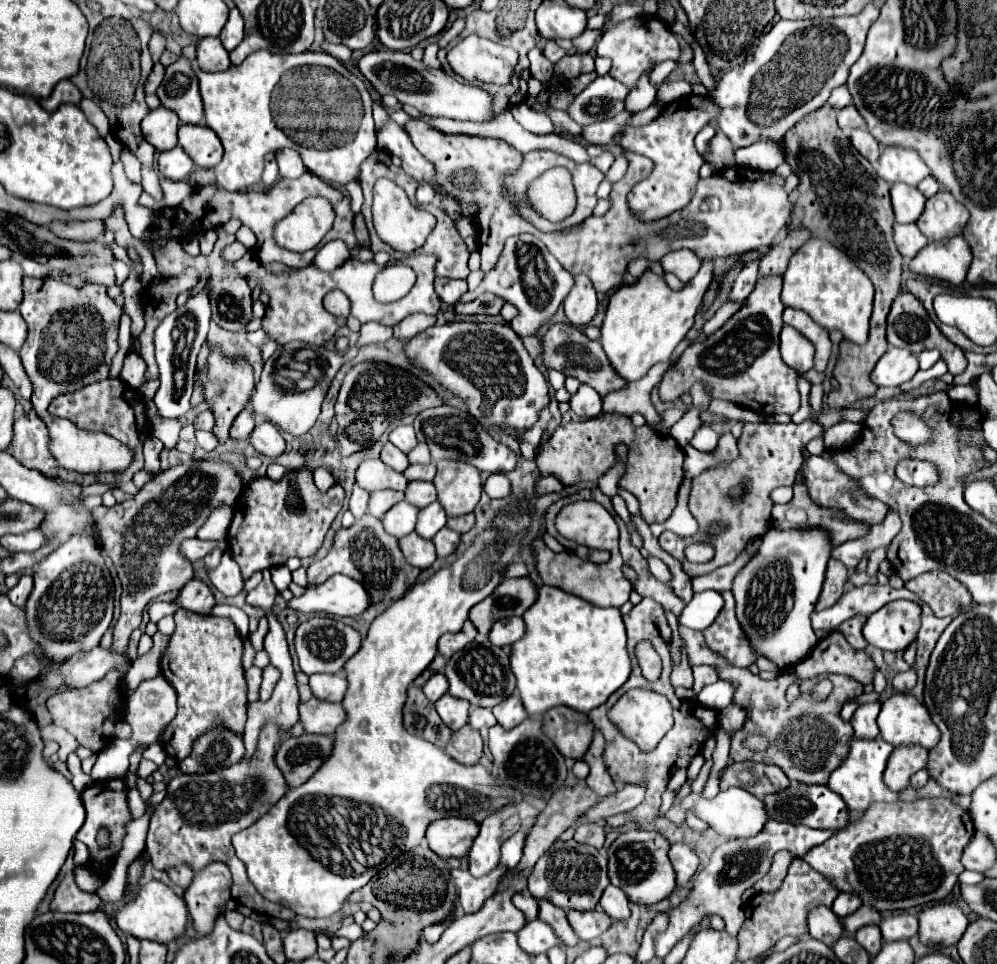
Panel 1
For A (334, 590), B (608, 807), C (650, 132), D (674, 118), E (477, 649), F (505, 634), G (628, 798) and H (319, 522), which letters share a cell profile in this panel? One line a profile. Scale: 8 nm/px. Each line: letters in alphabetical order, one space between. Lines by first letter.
A
B G
C D
E
F
H

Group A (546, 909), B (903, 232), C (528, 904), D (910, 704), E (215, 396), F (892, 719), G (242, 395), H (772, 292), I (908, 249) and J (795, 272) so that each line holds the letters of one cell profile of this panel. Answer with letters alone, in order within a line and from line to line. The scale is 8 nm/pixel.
A
B I
C
D F
E G
H
J

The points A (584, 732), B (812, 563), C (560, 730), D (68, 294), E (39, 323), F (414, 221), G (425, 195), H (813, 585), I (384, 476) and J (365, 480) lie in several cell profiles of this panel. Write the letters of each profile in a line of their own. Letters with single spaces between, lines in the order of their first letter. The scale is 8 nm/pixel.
A C
B H
D E
F
G
I J

